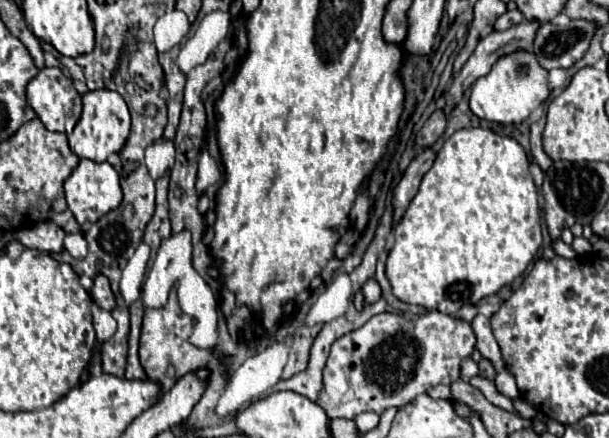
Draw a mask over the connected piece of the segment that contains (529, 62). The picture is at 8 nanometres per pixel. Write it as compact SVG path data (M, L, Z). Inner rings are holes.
M515 51L499 59L489 75L479 77L475 81L475 85L471 87L469 107L477 117L487 121L521 123L531 115L531 111L537 105L541 105L549 97L549 89L545 87L545 83L547 83L547 71L539 67L531 51Z

